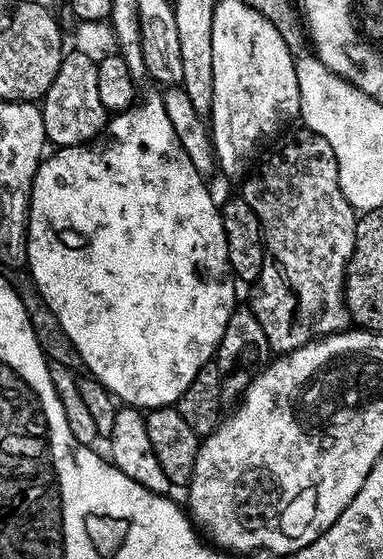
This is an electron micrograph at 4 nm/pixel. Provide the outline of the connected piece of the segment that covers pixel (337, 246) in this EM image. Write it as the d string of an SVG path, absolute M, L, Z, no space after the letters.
M300 129L297 135L289 137L288 143L283 143L242 183L242 197L258 217L264 231L266 255L270 260L265 262L260 278L254 284L256 292L252 295L250 308L262 325L271 350L276 353L294 351L307 343L349 330L353 318L346 302L346 280L348 265L356 248L358 218L358 213L350 205L350 201L346 201L338 185L338 161L334 157L334 149L330 149L330 144L326 142L326 137Z

